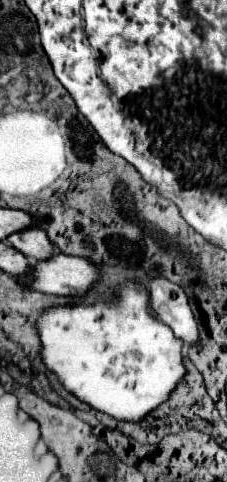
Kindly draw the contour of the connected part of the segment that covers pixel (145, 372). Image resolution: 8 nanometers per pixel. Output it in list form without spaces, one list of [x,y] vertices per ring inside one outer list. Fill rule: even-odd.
[[[123,284],[119,298],[101,300],[93,306],[49,308],[41,314],[37,330],[43,342],[43,362],[57,374],[59,382],[79,400],[119,420],[143,420],[151,410],[169,398],[171,390],[175,390],[175,384],[185,376],[185,346],[171,334],[167,324],[151,316],[149,294],[139,284]]]

